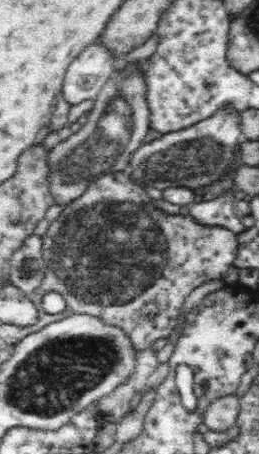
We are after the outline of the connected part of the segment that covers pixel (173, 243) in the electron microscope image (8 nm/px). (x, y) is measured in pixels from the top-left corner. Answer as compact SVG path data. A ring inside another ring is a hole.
M123 171L106 173L97 181L93 181L87 187L87 190L78 198L67 205L60 215L50 222L47 231L42 235L43 238L43 254L45 254L46 273L45 279L41 281L41 285L29 297L31 302L38 309L39 319L35 325L31 326L31 333L35 333L35 329L43 329L45 325L53 321L59 321L63 317L69 317L73 313L89 313L92 316L103 317L104 321L108 321L111 325L122 327L126 333L131 336L133 344L137 346L137 350L142 350L144 347L151 346L157 339L168 337L175 329L179 317L180 309L184 300L193 292L196 287L209 280L221 279L221 275L233 266L235 259L239 253L239 240L237 234L233 230L223 226L205 226L195 223L189 216L181 214L168 214L156 208L151 203L151 198L147 191L140 185L133 183L129 175ZM151 305L155 305L155 315L149 317L149 313L145 313L145 309Z

